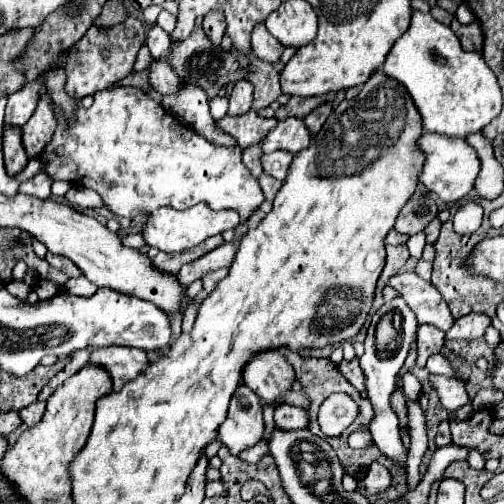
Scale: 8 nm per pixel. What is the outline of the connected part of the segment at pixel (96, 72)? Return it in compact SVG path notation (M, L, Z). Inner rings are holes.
M129 17L123 23L107 29L91 25L89 31L71 47L71 53L67 53L65 91L75 99L83 99L85 95L95 95L97 91L103 91L109 85L121 81L133 71L137 51L143 43L145 43L145 29L143 21L139 19ZM103 53L109 53L109 57L103 57Z

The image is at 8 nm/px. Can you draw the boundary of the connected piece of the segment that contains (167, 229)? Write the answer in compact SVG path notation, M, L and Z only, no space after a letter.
M197 203L183 211L177 211L173 207L161 207L149 215L145 229L143 229L143 237L145 237L145 243L151 247L157 247L165 253L179 253L179 251L187 251L187 249L199 245L201 241L205 241L211 235L219 235L225 229L233 229L239 223L241 223L241 217L237 211L233 211L233 209L215 211L207 203Z

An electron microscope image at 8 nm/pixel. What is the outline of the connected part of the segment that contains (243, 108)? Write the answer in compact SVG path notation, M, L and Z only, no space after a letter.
M237 81L229 95L229 115L243 115L251 109L253 85L249 81Z

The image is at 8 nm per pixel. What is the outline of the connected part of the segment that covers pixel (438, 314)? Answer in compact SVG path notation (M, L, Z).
M397 273L389 277L387 285L403 295L407 305L417 315L419 325L429 323L441 331L447 331L455 323L441 293L429 281L423 281L417 273Z

